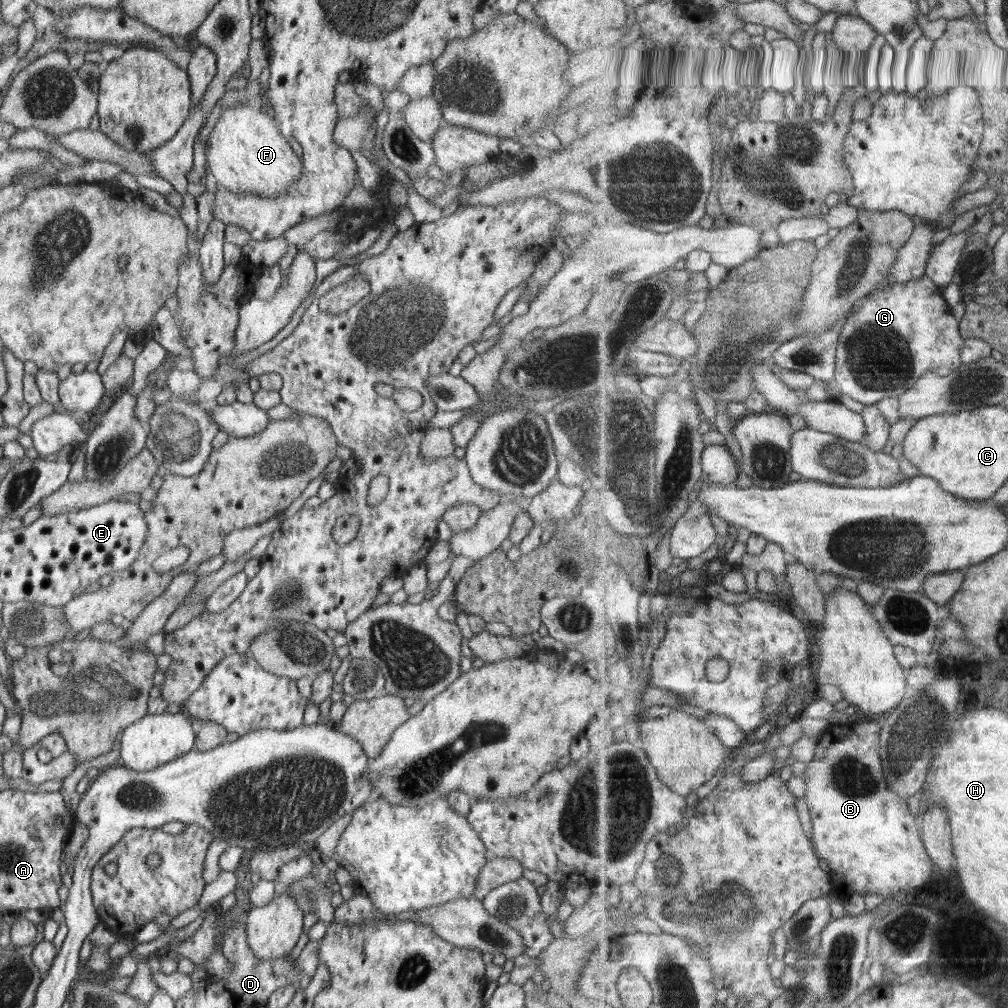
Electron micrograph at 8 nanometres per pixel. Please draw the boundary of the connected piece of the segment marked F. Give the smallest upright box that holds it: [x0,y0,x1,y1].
[205,103,305,198]

